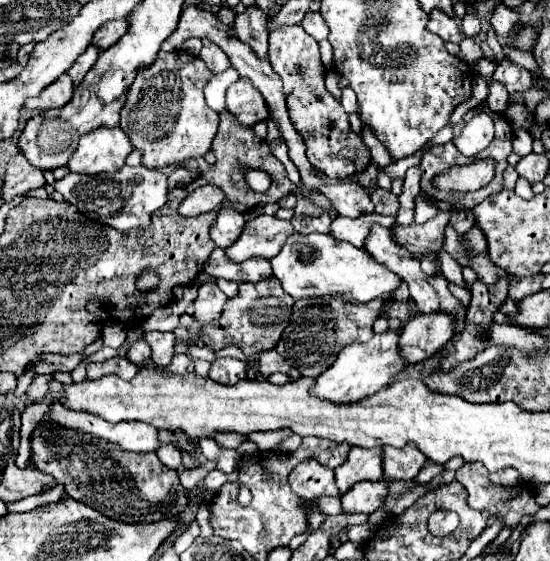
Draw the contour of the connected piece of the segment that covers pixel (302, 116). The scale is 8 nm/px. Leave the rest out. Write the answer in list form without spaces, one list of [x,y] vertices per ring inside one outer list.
[[[300,25],[282,27],[270,33],[268,61],[284,83],[288,117],[306,145],[308,161],[332,179],[348,179],[360,175],[372,161],[364,139],[350,131],[348,113],[340,101],[328,93],[324,85],[324,65],[316,39],[312,39]]]

